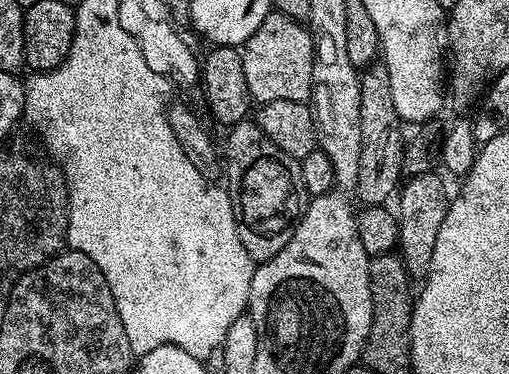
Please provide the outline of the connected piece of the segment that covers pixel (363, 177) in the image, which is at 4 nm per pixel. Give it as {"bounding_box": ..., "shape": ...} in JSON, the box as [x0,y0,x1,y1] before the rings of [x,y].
{"bounding_box":[357,60,404,206],"shape":[[[376,60],[360,73],[361,88],[361,168],[357,172],[357,198],[363,206],[382,206],[392,201],[404,177],[404,127],[393,104],[389,72],[382,61]]]}

